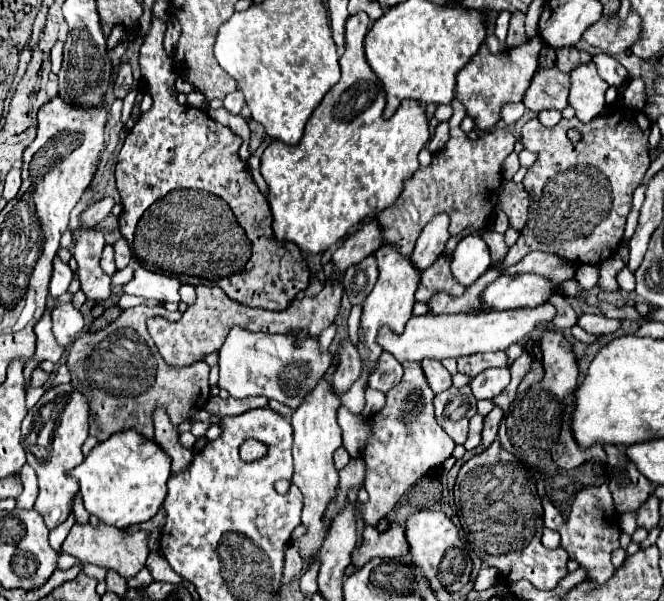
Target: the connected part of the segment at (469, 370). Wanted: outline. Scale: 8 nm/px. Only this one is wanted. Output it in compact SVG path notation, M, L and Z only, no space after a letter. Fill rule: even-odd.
M504 351L498 353L474 353L468 357L458 359L458 373L464 373L468 377L476 377L484 369L490 367L506 367L506 355Z

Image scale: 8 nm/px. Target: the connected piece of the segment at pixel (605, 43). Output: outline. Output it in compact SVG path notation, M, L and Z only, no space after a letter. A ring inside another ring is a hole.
M630 9L628 17L622 21L618 15L602 15L598 23L594 23L586 33L584 41L602 53L618 55L624 53L634 45L634 39L638 39L638 31L642 29L642 21L638 19L636 11Z

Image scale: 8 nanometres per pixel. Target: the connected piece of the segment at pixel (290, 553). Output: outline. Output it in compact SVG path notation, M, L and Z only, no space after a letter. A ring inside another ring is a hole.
M290 545L286 549L286 565L284 565L284 577L282 577L284 585L288 585L292 579L296 579L302 573L302 569L304 569L304 561L298 553L298 547Z

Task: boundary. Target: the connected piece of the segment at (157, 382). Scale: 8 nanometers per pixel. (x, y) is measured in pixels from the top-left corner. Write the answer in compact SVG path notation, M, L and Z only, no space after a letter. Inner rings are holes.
M162 305L126 309L108 327L76 337L70 347L66 365L70 367L72 383L78 387L78 391L82 391L82 395L86 395L90 403L90 435L98 441L106 441L116 431L130 427L152 439L154 407L166 407L170 421L174 425L180 425L208 401L210 367L204 361L192 363L192 367L170 367L156 351L156 345L146 331L146 319L156 315L174 321L182 313L170 313Z

